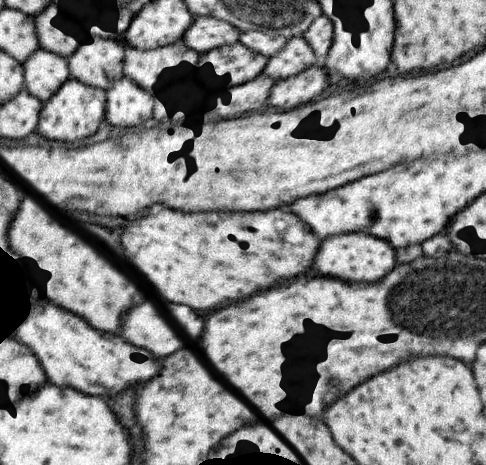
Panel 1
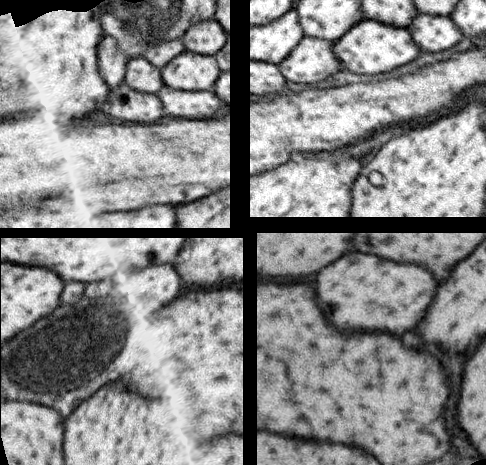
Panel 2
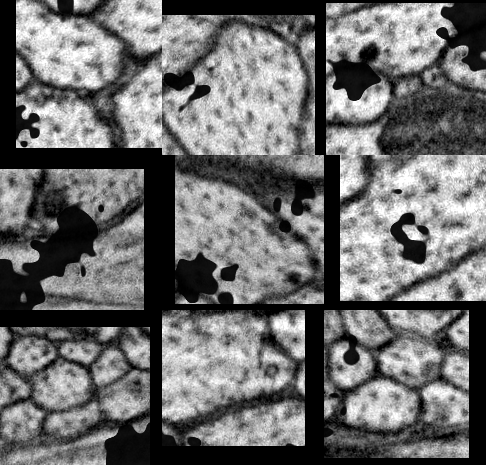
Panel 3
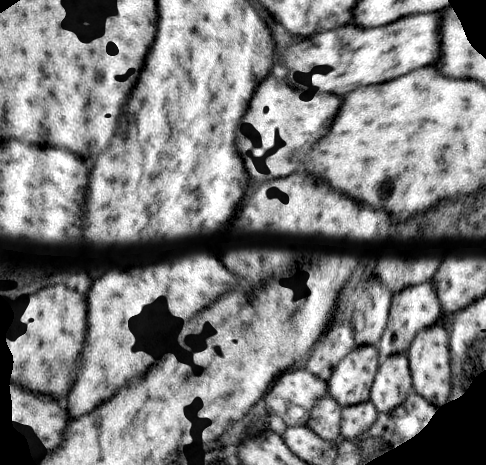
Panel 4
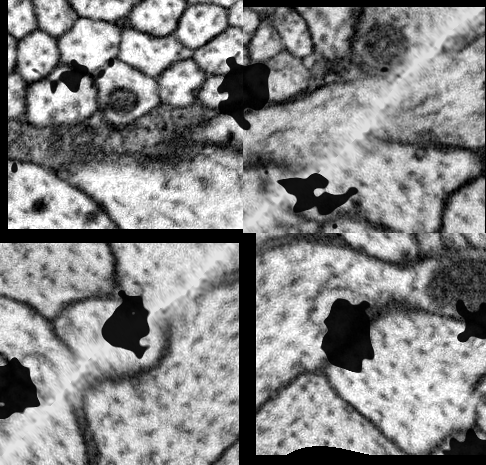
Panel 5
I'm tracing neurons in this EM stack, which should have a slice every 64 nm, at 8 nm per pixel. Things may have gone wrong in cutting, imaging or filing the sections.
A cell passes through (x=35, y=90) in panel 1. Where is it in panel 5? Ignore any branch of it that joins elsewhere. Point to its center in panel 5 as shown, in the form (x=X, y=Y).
(x=37, y=54)

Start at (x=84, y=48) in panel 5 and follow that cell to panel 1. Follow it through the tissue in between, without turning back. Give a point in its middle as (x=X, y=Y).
(x=100, y=62)

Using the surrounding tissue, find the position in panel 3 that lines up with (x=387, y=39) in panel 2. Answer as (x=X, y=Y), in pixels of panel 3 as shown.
(x=367, y=400)

